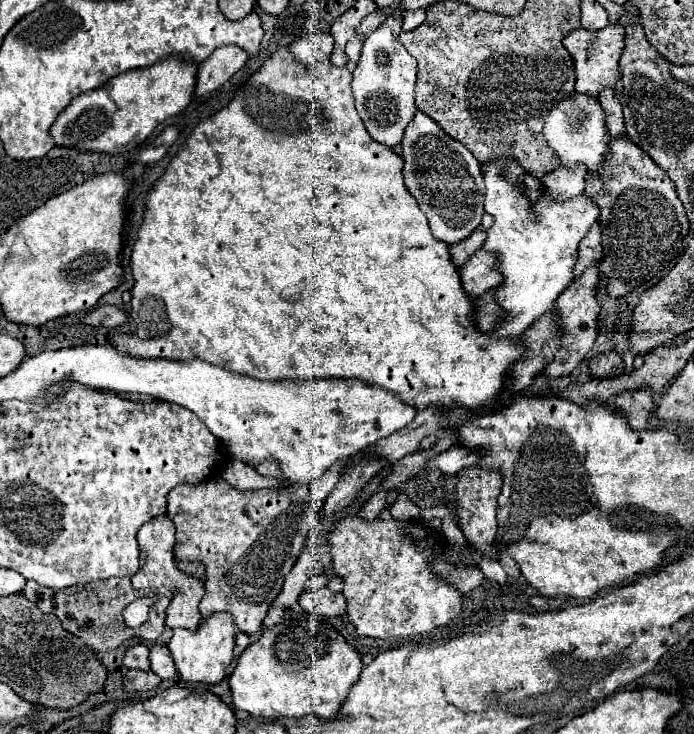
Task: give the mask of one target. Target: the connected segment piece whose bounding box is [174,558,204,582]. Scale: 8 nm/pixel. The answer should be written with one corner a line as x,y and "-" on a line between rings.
174,558
174,566
176,566
178,570
182,570
184,574
196,576
198,580
204,582
204,564
202,564
202,562
182,562
182,560
176,560
176,558

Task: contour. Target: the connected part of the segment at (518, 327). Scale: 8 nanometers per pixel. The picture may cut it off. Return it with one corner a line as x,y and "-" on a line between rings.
512,158
488,162
488,172
484,174
484,182
486,182
484,210
494,216
494,226
488,230
488,238
486,238
482,248
488,250
488,252
494,252
498,256
498,272
502,274
502,284
496,288
494,300
502,308
504,318
502,318
502,322
498,322
496,330
492,332
494,338
522,336
524,330
534,320
538,320
542,314
546,314
554,308
554,300
572,282
572,270
574,270
574,264
576,264
576,258
578,258
576,256
578,244
588,234
590,226
598,218
598,206
594,206
594,202
584,194
558,204
558,202
550,200
544,190
530,190
522,182
512,184
508,180
504,180
502,168
508,166
508,164
512,164

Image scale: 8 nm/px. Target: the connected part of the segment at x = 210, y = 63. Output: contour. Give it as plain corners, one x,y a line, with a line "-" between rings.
238,46
216,48
198,68
196,94
202,96
206,92
220,88
228,78
232,78
234,72
238,72
244,66
246,60
248,60
248,54
244,48
238,48

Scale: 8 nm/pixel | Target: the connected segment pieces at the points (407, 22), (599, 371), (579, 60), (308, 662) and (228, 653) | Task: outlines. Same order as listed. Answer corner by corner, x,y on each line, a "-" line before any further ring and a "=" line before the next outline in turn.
424,10
406,12
406,14
402,16
402,30
404,30
404,32
408,32
408,30
414,30
414,28
418,28
418,26
424,22
424,18
426,18
=
602,352
590,360
592,378
614,378
624,372
624,362
616,352
=
608,24
602,30
578,28
564,38
564,46
572,54
576,64
576,92
598,96
602,88
616,88
616,82
620,78
618,60
624,50
624,40
626,40
626,30
620,24
=
320,618
308,620
286,620
276,624
270,630
264,630
260,638
250,644
238,658
234,674
230,676
230,690
234,696
234,708
244,710
256,718
302,718
302,716
318,716
318,718
332,718
340,712
342,704
348,698
350,686
358,680
362,672
360,654
326,622
=
216,614
206,618
198,632
190,632
184,628
174,630
174,636
168,642
170,656
176,664
176,670
184,682
202,682
202,684
218,684
226,676
226,666
234,660
234,622
228,614

